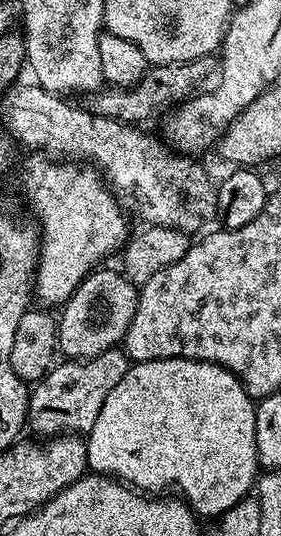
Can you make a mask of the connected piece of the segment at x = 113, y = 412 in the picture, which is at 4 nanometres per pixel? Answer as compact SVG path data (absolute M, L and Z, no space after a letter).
M162 358L161 360L149 360L148 362L137 362L128 365L125 376L117 383L117 388L105 396L105 404L101 408L101 416L97 416L97 424L86 435L87 464L96 474L108 475L140 492L167 492L172 486L185 499L188 506L196 515L204 514L207 520L214 520L220 514L224 514L229 508L252 493L257 482L257 473L260 469L258 456L255 454L254 442L254 420L256 403L247 395L247 388L223 366L212 362L194 362L188 358Z

